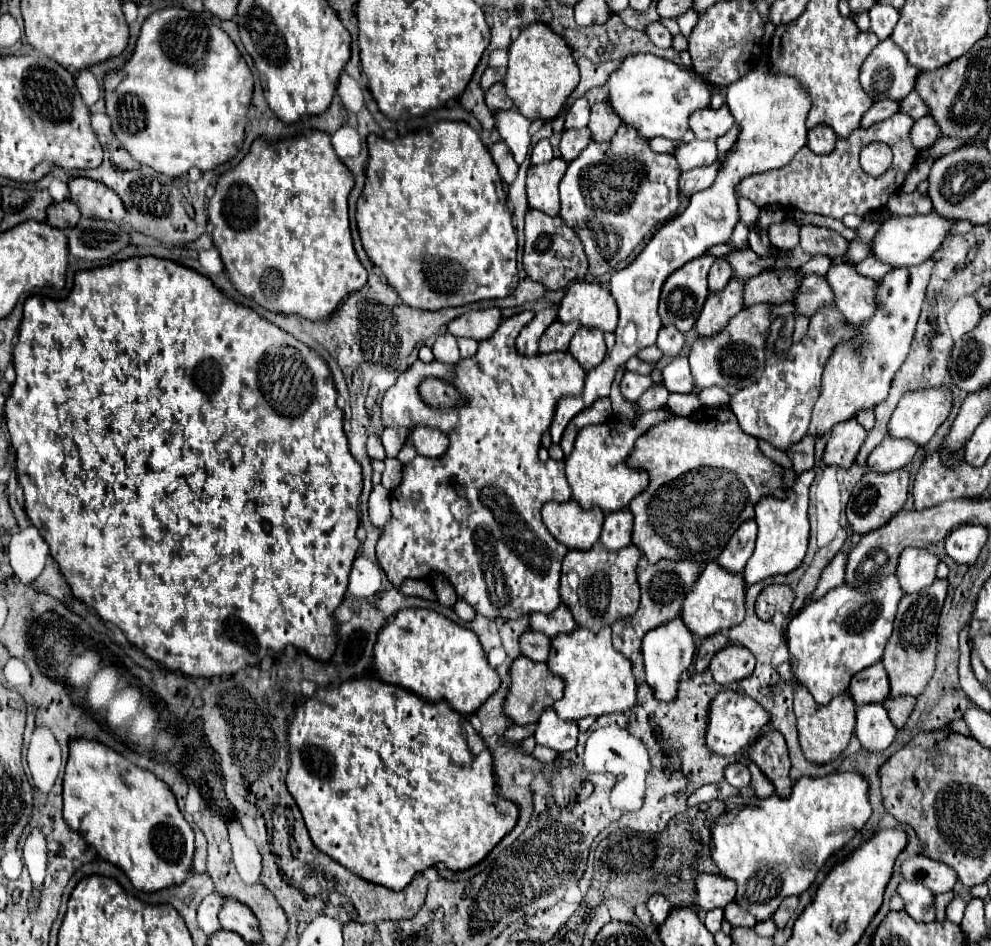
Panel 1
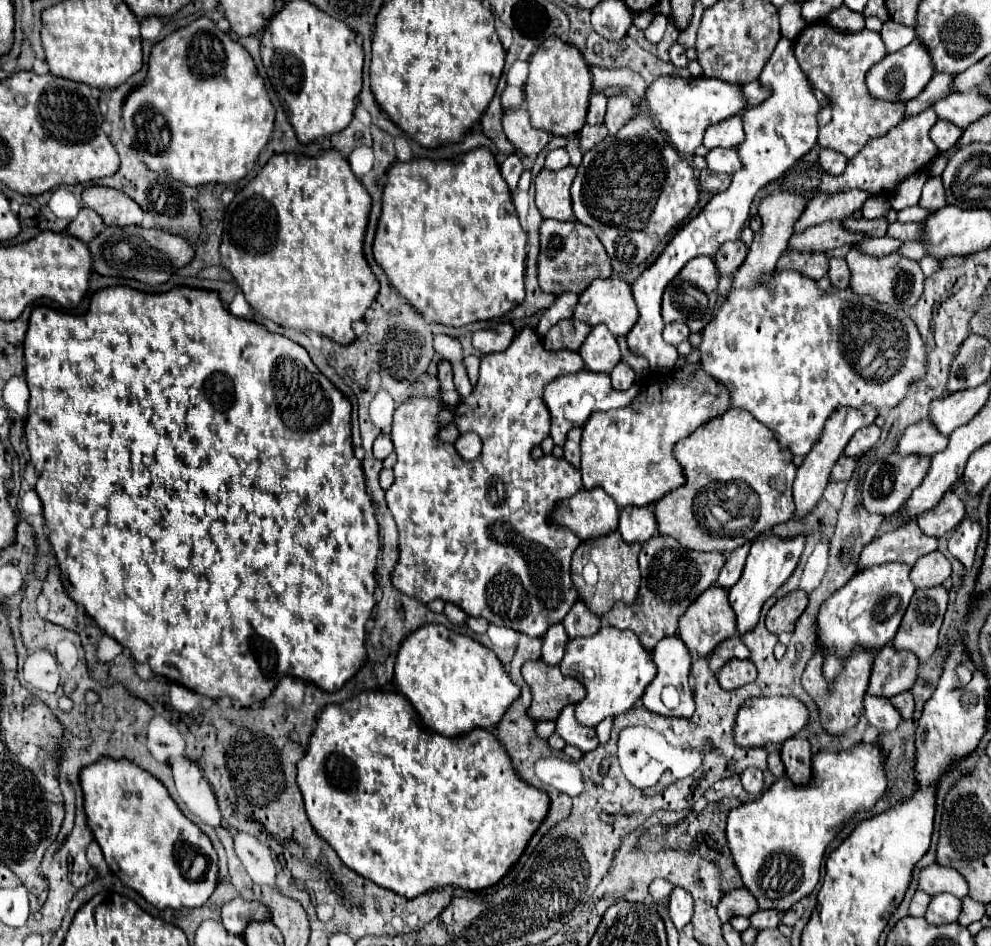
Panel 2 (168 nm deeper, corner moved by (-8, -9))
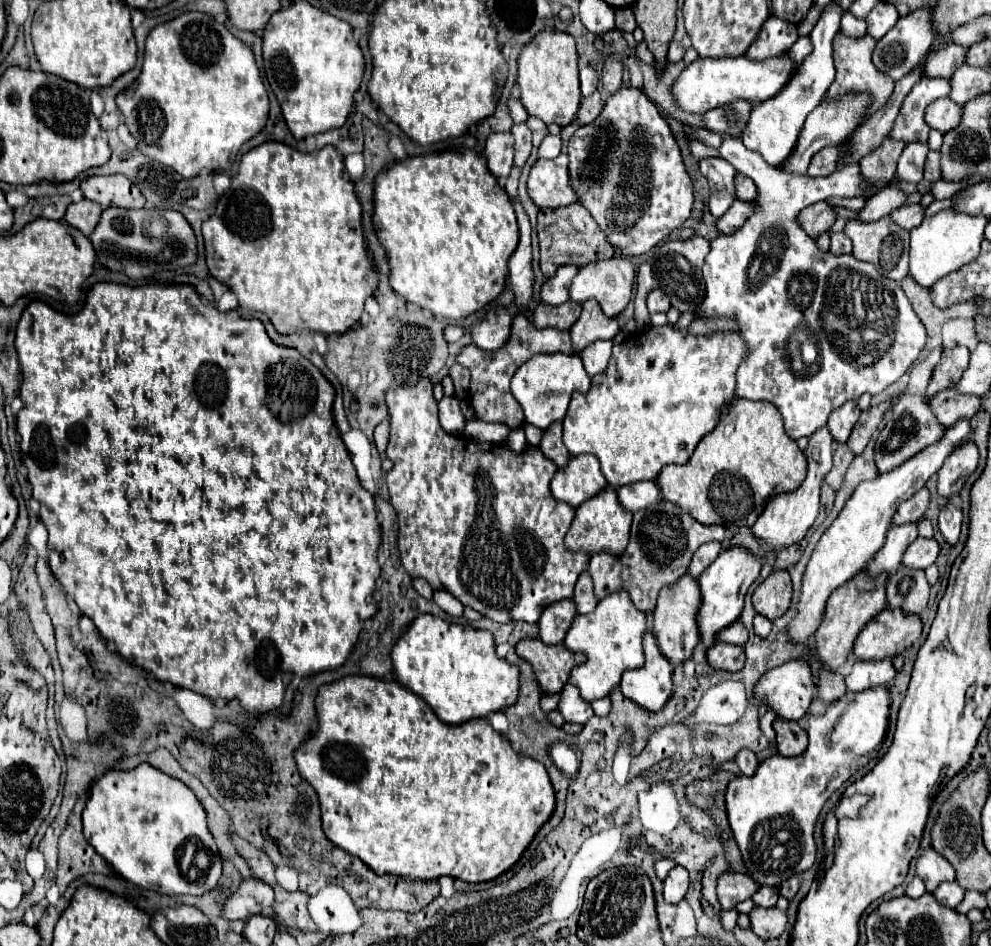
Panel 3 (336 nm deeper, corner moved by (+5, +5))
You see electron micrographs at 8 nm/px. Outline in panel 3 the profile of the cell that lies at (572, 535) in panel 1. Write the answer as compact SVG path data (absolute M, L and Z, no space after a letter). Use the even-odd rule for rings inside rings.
M588 455L570 457L566 469L558 469L550 489L558 501L578 507L606 487L606 479L598 469L598 459Z

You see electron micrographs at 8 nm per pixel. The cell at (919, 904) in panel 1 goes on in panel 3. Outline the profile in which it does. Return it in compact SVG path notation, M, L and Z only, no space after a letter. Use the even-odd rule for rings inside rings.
M948 881L948 883L938 885L938 889L936 889L932 895L938 899L938 903L954 909L954 907L964 899L964 893L966 893L966 891L964 891L956 881Z

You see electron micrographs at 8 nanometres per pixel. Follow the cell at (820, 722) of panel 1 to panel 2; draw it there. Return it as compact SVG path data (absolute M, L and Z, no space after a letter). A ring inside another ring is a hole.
M819 651L809 659L805 673L801 677L803 689L807 691L807 695L815 701L819 715L821 715L821 727L833 735L839 737L851 729L855 729L855 725L859 723L859 717L863 713L863 695L867 691L867 683L869 683L869 671L873 665L873 655L867 655L867 651L855 651L855 655L851 655L845 663L845 671L841 677L837 677L837 681L833 685L825 685L823 673L821 673L821 661L823 655L819 655Z

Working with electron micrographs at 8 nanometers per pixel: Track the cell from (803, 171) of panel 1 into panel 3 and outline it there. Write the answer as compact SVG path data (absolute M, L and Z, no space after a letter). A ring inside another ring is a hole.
M922 77L902 101L902 107L890 131L890 137L896 141L904 141L906 145L914 141L926 143L930 127L924 121L924 109L932 101L948 95L950 95L950 79Z

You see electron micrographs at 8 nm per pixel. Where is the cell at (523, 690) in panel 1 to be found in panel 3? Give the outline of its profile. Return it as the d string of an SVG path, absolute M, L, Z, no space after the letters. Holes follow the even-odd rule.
M540 639L520 641L516 645L516 653L532 663L544 693L558 693L566 685L570 669L582 665L586 659L584 653L570 653L562 643L546 645Z

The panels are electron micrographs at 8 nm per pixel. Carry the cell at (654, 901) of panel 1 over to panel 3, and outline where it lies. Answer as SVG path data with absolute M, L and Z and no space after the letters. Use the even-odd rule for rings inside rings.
M674 867L664 879L664 899L666 903L678 903L688 891L688 871L684 867Z

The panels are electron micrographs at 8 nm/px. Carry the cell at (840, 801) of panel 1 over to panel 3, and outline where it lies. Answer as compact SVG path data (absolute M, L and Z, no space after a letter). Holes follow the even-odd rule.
M878 685L878 689L866 689L856 695L852 693L850 699L848 699L848 691L846 691L846 695L842 695L834 703L830 703L822 715L810 715L810 727L808 727L810 743L802 755L798 755L798 757L772 755L758 765L758 769L752 777L738 775L730 781L728 791L726 791L728 821L730 821L730 827L738 841L738 847L742 851L748 873L756 879L756 883L776 887L778 883L786 881L788 877L798 875L814 865L814 861L816 861L816 841L814 841L816 819L818 819L826 799L850 777L848 771L856 771L872 759L874 749L882 743L886 729L888 729L890 703L892 703L892 697L890 697L890 689L886 689L886 685Z

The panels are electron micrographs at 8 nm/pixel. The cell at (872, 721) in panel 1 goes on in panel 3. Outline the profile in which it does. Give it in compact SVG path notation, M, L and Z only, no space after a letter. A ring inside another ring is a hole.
M856 661L846 675L846 687L852 693L872 689L876 685L890 685L896 675L892 661Z

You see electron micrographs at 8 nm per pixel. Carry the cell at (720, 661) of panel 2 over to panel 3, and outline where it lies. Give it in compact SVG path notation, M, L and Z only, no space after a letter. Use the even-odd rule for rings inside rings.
M736 621L736 623L732 623L730 627L726 627L726 629L722 629L718 633L718 641L726 641L726 643L734 643L734 645L744 645L748 641L748 629L740 621Z

